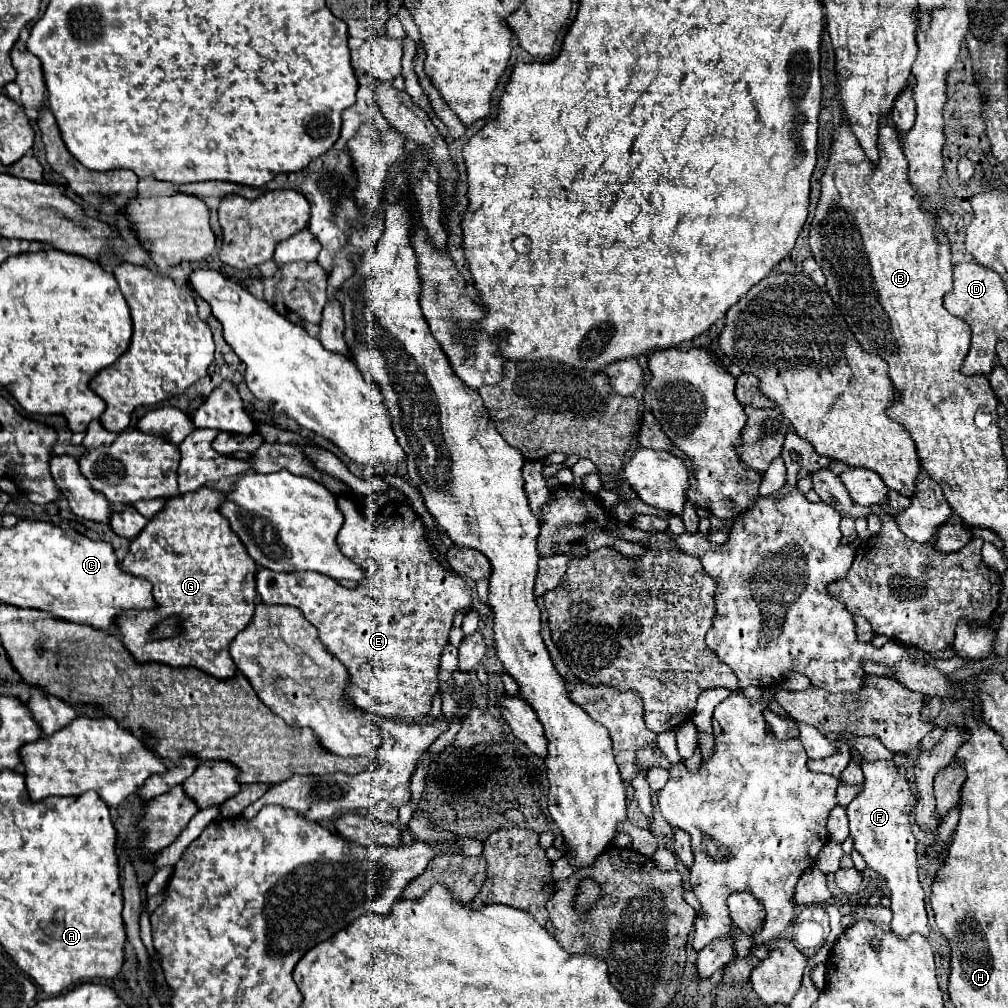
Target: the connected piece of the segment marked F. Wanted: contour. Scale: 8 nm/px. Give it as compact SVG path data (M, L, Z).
M862 758L860 768L864 772L864 788L846 808L854 848L862 854L872 870L884 876L886 886L890 888L890 908L894 912L890 924L892 932L900 938L908 938L914 932L928 936L928 912L924 906L924 890L918 880L916 864L916 838L910 828L910 814L916 808L916 796L894 760L868 762Z

